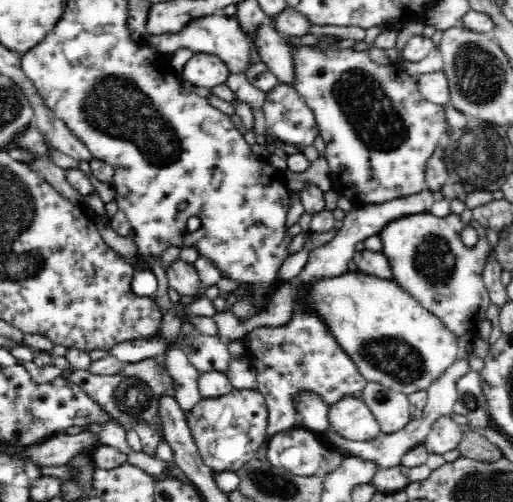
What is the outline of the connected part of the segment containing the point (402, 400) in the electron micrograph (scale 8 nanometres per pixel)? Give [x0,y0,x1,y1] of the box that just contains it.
[362,382,409,433]

